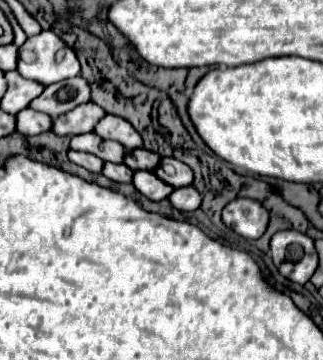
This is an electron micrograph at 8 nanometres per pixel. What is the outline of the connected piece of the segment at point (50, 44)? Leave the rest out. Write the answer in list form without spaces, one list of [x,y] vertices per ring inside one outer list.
[[[42,31],[40,35],[28,37],[20,47],[18,73],[26,79],[38,81],[42,85],[58,83],[62,79],[70,79],[80,75],[80,63],[74,49],[66,47],[64,59],[56,61],[56,51],[66,43],[52,31]]]

